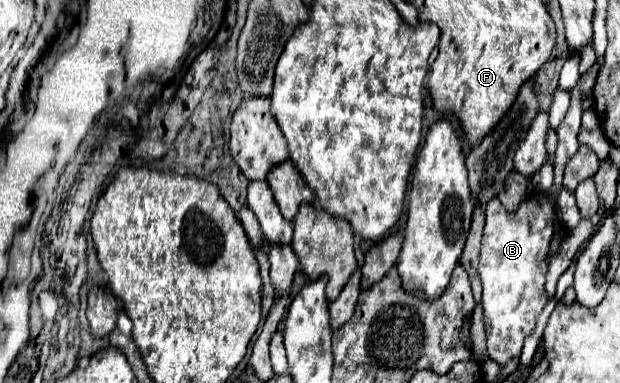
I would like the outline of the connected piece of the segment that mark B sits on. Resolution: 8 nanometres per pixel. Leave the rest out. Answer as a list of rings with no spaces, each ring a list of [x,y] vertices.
[[[541,193],[527,209],[519,207],[515,213],[507,213],[501,201],[493,197],[485,211],[487,223],[481,241],[479,277],[483,281],[487,351],[491,359],[505,365],[521,355],[525,339],[533,333],[537,317],[547,305],[545,279],[549,261],[559,253],[567,231],[557,219],[549,193]]]

